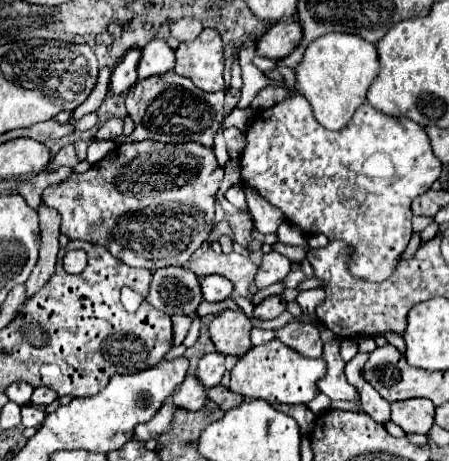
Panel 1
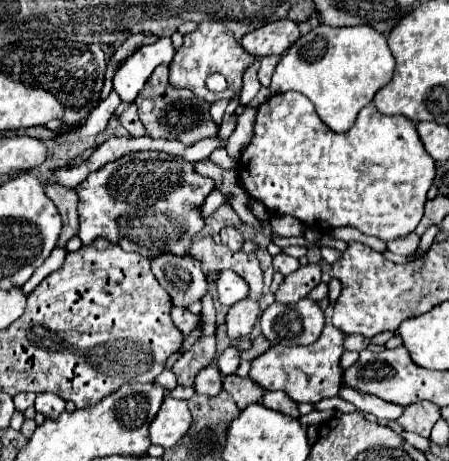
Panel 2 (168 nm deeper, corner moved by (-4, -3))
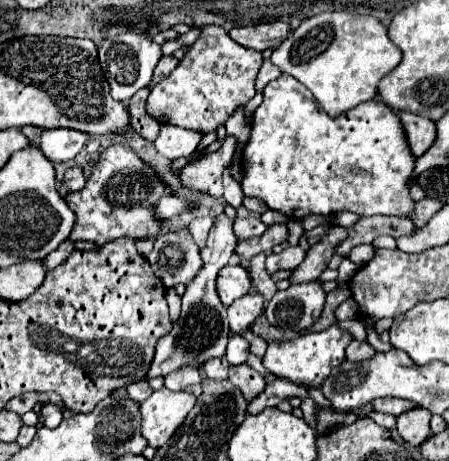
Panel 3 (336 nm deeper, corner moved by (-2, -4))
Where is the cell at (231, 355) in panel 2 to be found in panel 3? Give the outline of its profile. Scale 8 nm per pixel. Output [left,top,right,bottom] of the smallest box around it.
[225,334,249,364]

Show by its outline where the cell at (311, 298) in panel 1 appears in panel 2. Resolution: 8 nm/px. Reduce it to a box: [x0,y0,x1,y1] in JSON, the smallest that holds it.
[249,305,345,405]

